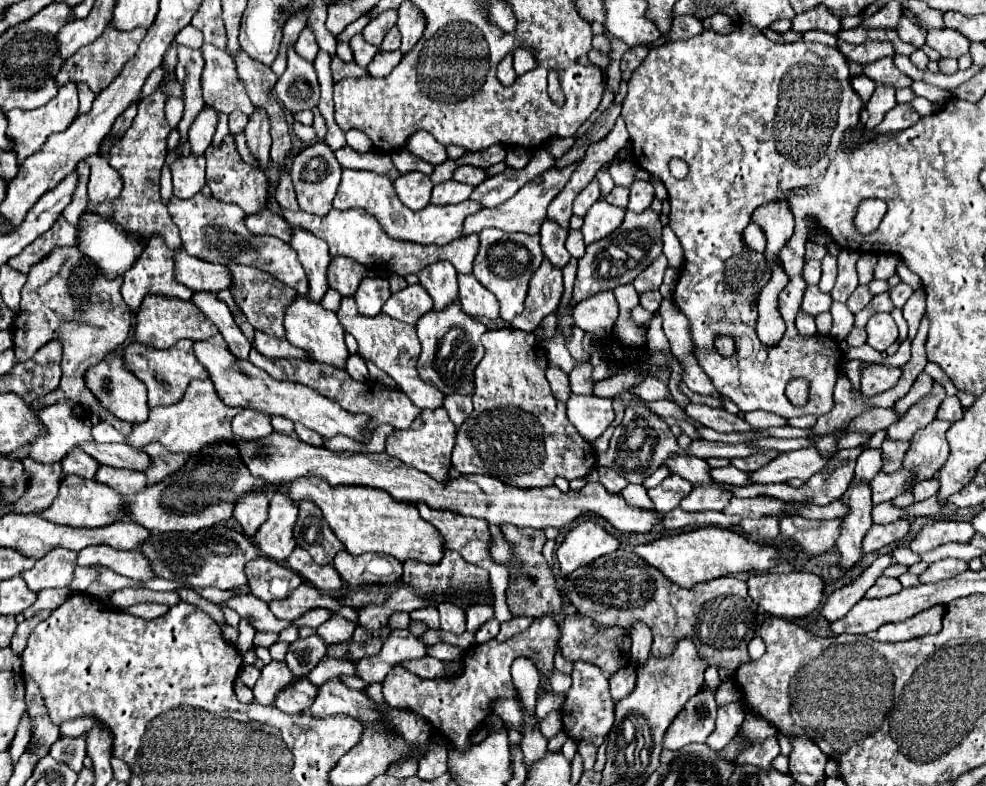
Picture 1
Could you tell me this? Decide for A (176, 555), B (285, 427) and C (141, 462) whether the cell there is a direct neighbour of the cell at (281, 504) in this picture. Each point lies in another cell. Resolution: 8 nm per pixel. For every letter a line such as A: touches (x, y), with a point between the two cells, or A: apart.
A: touches (256, 546)
B: apart
C: apart

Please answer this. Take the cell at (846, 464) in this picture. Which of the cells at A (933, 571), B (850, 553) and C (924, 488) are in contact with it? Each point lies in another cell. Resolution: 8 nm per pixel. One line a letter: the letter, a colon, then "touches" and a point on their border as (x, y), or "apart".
A: apart
B: touches (847, 489)
C: apart

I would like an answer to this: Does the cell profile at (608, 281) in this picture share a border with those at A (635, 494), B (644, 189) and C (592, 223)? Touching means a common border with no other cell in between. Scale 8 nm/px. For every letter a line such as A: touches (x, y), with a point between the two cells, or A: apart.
A: apart
B: touches (637, 212)
C: touches (611, 231)

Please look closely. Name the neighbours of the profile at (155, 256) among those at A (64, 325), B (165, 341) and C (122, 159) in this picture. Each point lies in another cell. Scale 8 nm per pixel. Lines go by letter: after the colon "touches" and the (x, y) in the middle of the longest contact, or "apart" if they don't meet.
A: touches (123, 297)
B: touches (161, 294)
C: touches (163, 240)

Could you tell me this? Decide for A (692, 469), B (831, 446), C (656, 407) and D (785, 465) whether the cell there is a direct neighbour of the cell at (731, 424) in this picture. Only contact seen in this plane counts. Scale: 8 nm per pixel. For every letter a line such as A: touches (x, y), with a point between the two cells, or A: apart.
A: apart
B: apart
C: touches (691, 418)
D: apart

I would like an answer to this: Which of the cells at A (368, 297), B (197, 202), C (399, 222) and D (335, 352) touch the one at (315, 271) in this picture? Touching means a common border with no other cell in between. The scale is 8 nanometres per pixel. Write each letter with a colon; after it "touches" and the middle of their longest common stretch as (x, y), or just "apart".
A: apart
B: touches (301, 266)
C: apart
D: touches (312, 300)

